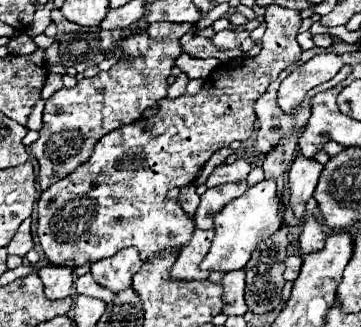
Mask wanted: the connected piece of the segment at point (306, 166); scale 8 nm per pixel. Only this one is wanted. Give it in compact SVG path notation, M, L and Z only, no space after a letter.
M296 155L292 167L290 167L290 207L294 215L302 217L306 211L306 203L312 197L318 177L320 177L322 165L314 159L308 159L304 155Z

